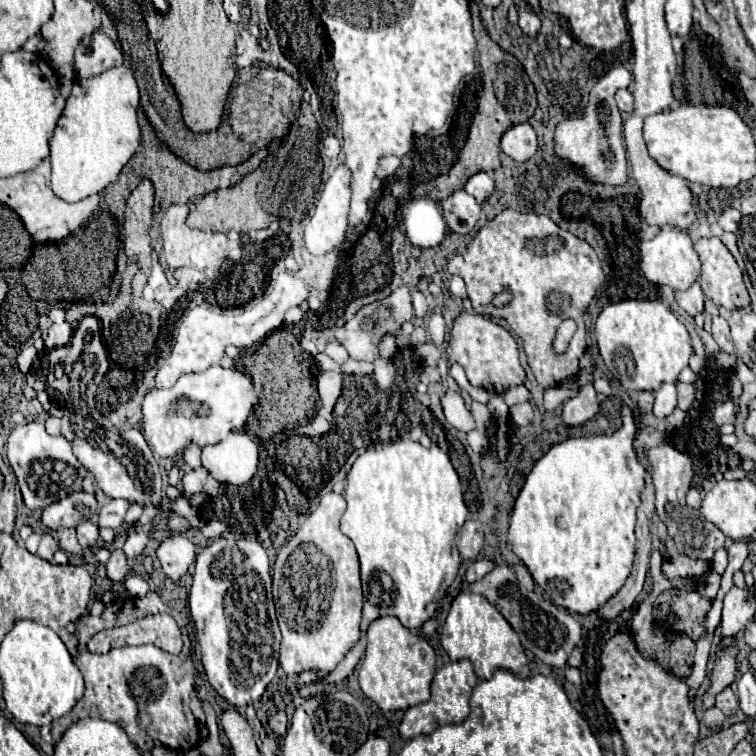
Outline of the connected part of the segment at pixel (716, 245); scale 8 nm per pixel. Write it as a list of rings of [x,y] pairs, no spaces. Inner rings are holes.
[[[699,238],[695,252],[701,260],[699,284],[703,294],[727,310],[747,308],[749,294],[743,284],[741,268],[725,244],[719,238]]]

